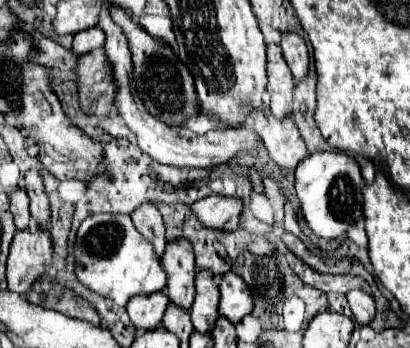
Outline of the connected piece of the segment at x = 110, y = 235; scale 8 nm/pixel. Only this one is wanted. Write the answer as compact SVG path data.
M103 213L87 217L77 231L73 257L77 281L119 307L125 307L135 295L151 295L165 287L163 267L153 247L137 233L129 215Z

